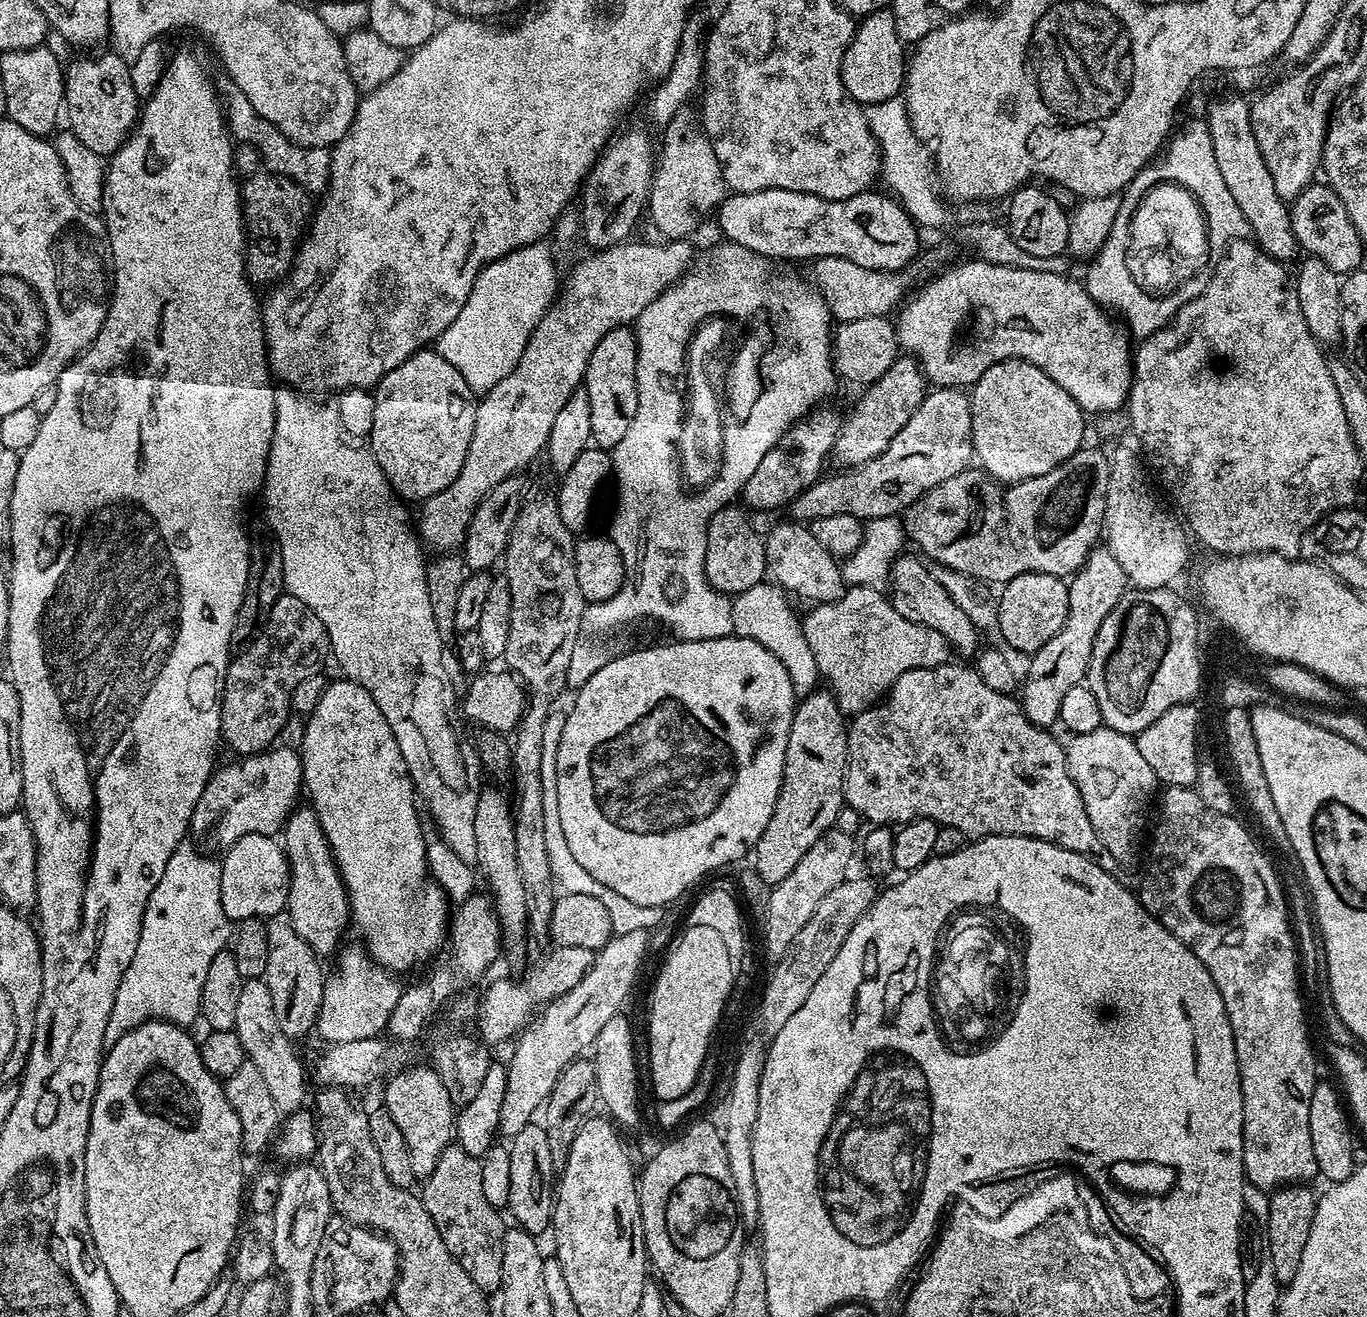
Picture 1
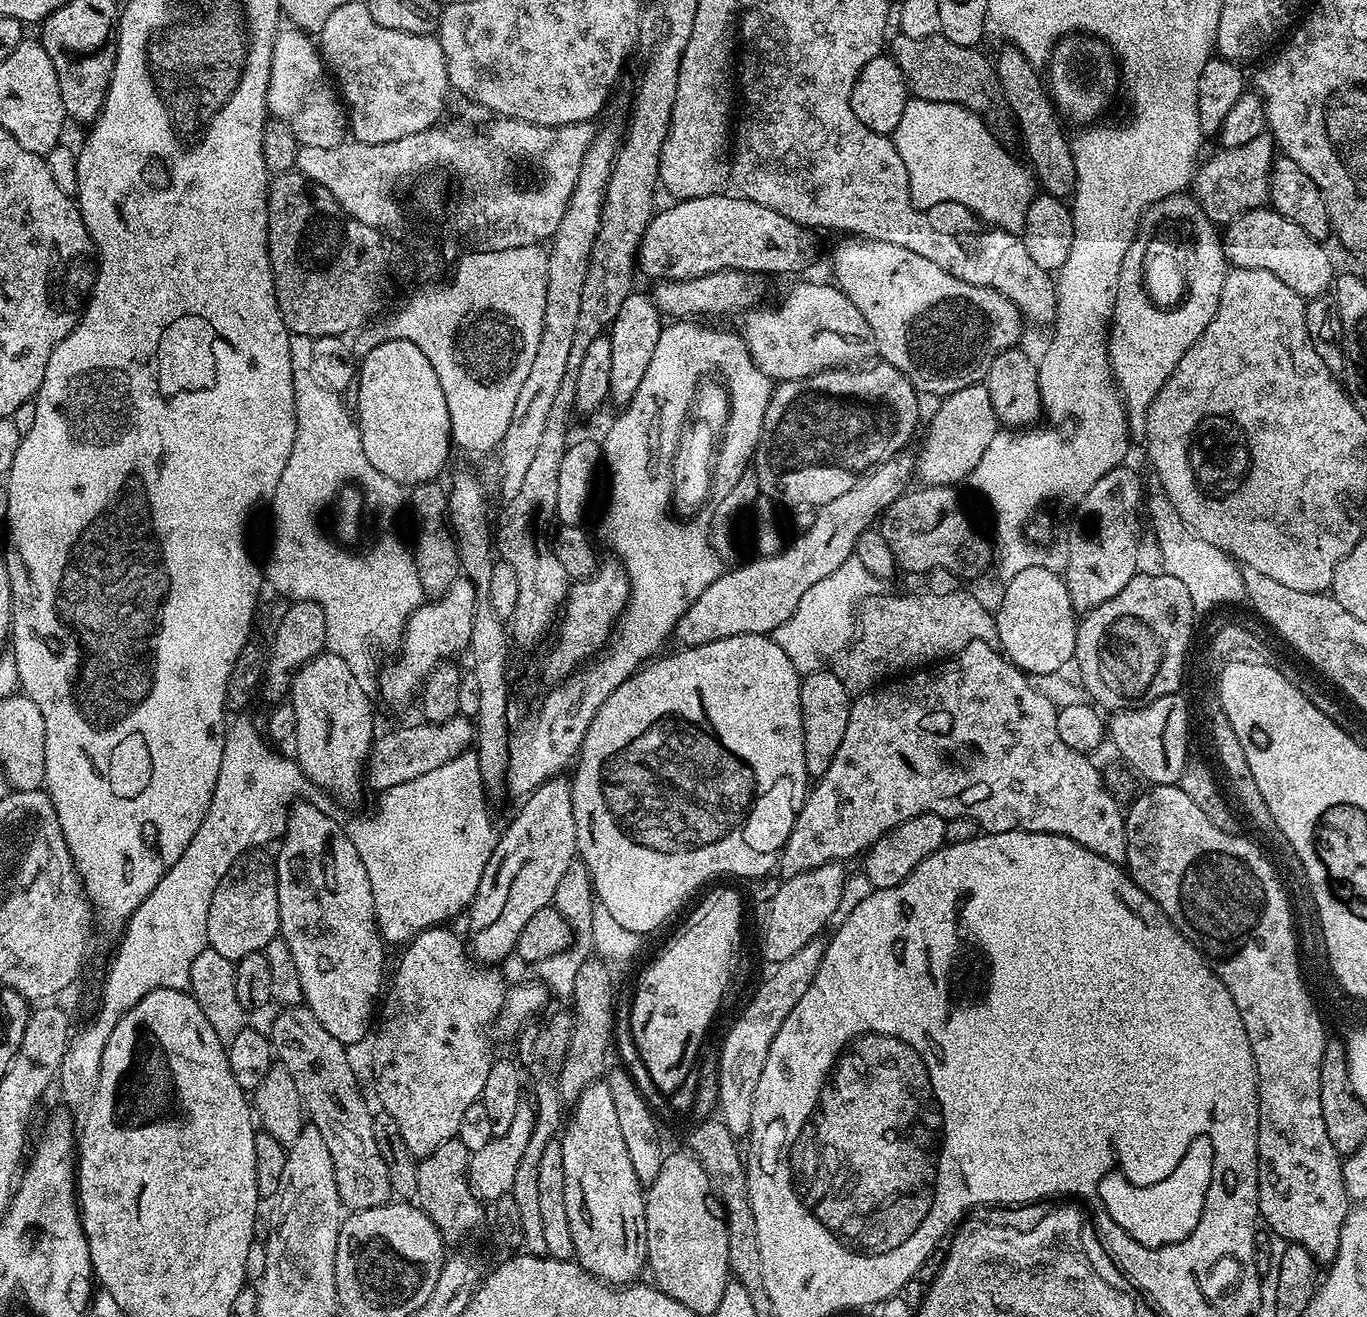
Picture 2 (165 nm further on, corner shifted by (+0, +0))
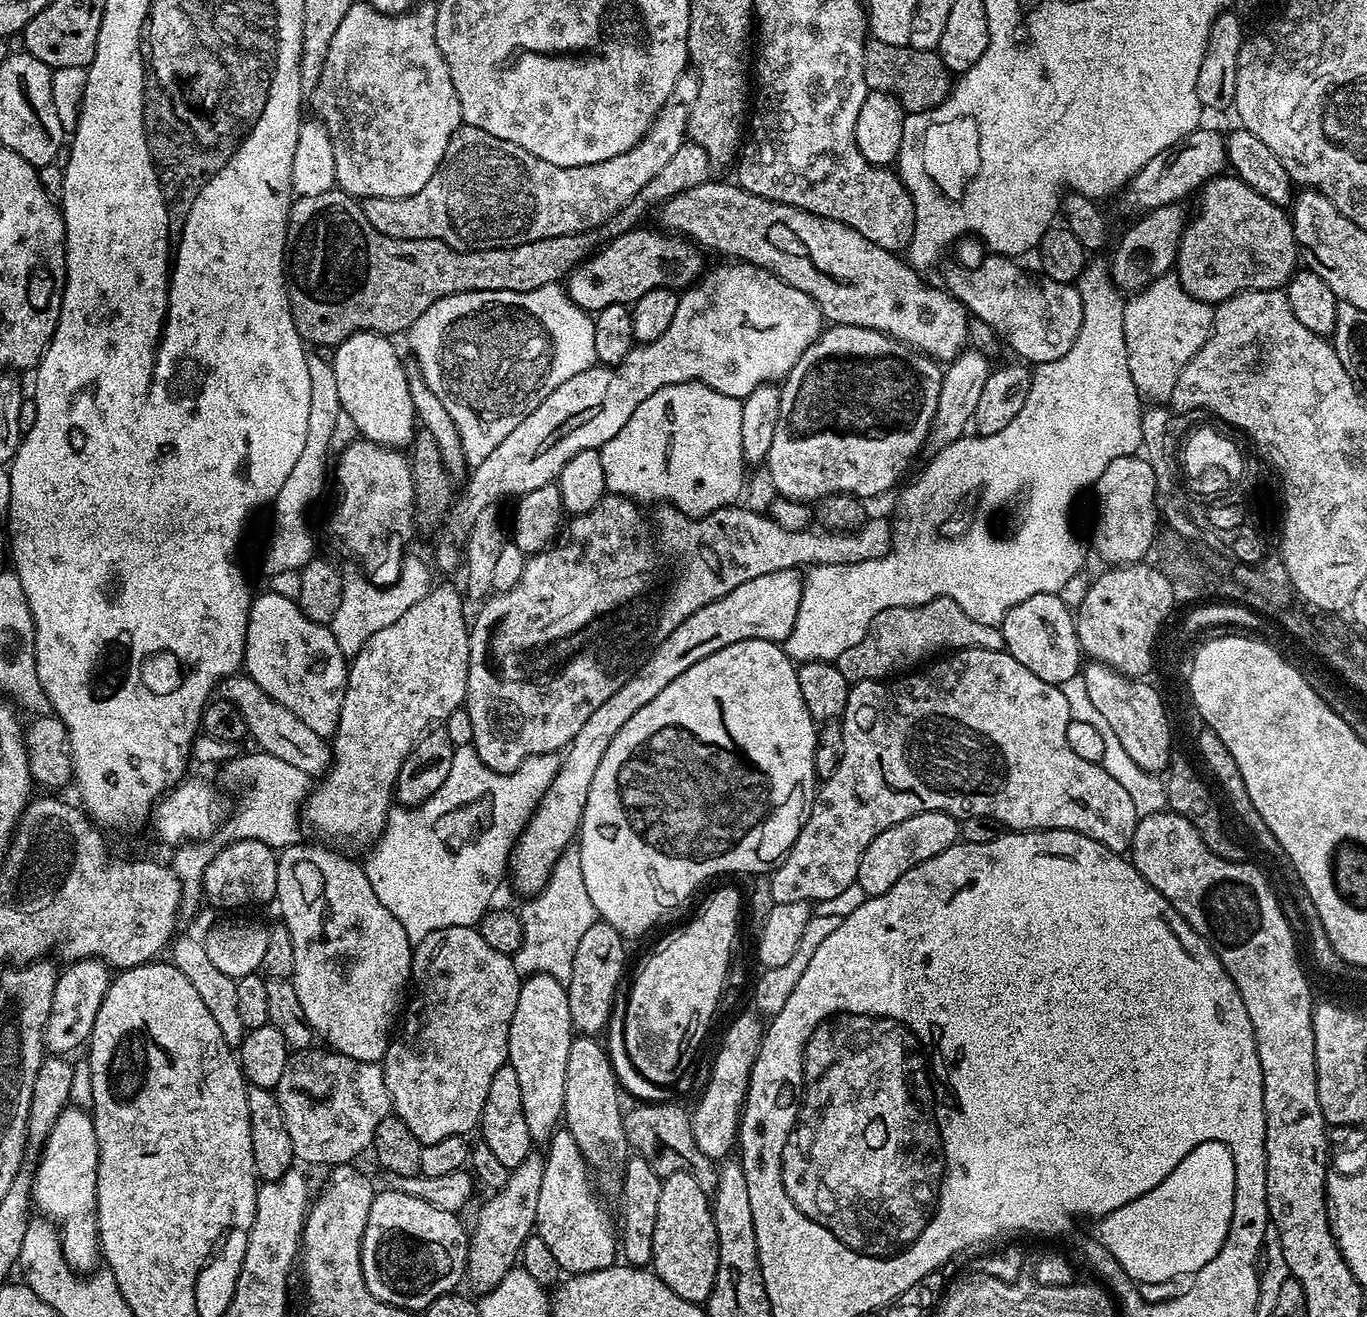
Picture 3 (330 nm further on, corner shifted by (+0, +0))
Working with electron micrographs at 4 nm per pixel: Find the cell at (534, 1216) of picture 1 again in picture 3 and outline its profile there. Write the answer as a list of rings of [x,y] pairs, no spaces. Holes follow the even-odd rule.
[[[564,1126],[555,1129],[548,1139],[543,1158],[542,1190],[538,1194],[535,1235],[542,1238],[565,1273],[593,1272],[617,1263],[617,1225],[613,1213],[611,1216],[596,1201],[594,1177],[582,1150],[578,1150],[578,1142],[574,1142],[574,1134],[570,1134]]]

